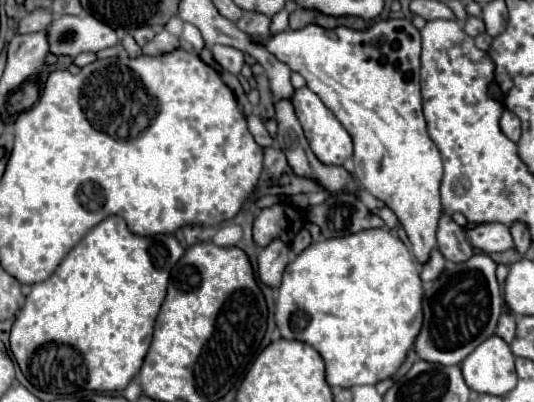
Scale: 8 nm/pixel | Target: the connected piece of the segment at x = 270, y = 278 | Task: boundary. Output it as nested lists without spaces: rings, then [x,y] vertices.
[[[280,238],[272,240],[268,246],[264,246],[258,254],[258,274],[264,284],[278,288],[282,280],[282,272],[288,264],[288,244]]]

